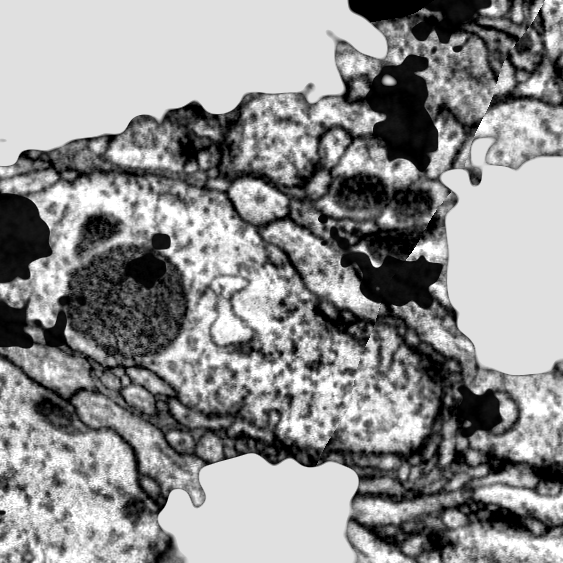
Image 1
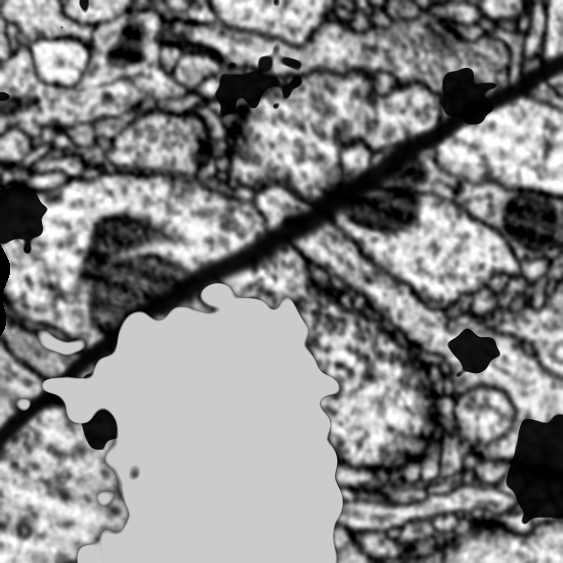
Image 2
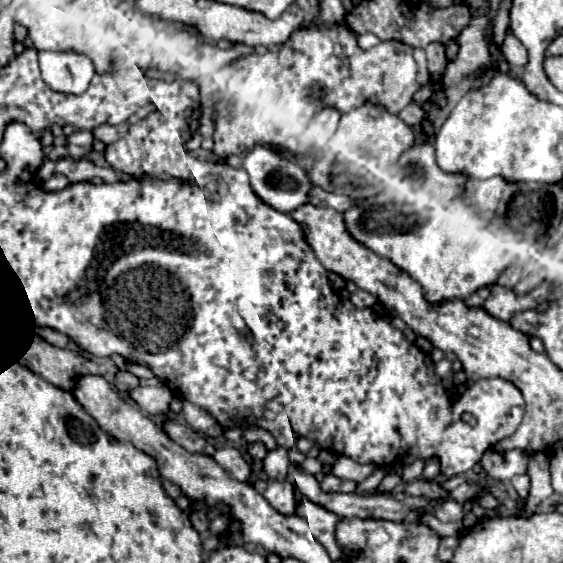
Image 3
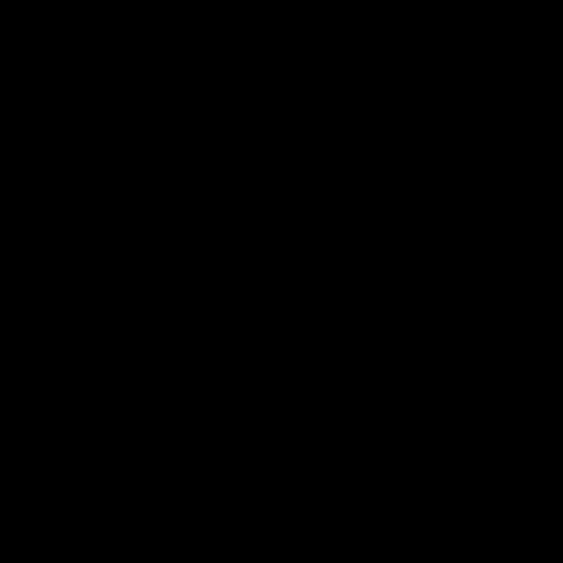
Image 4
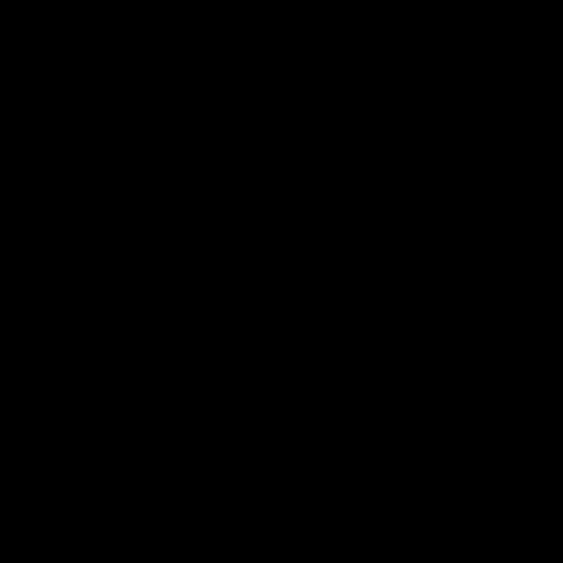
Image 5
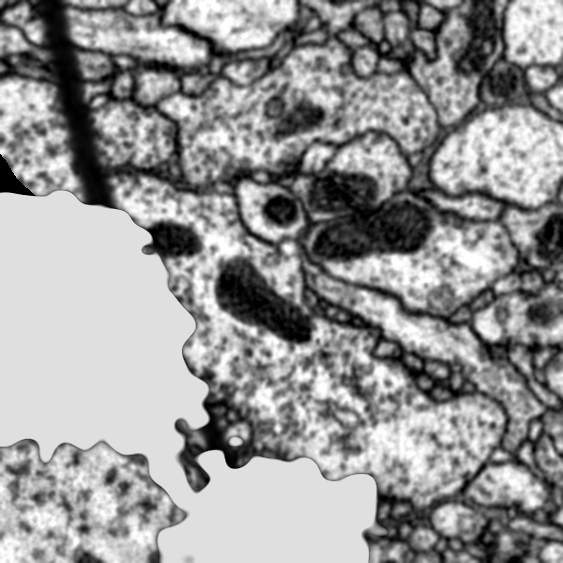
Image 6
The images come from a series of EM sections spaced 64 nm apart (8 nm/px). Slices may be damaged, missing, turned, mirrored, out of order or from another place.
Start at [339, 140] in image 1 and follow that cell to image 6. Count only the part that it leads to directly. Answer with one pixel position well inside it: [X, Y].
[318, 155]

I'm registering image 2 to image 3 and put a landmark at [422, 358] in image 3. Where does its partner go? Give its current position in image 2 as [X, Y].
[414, 362]

